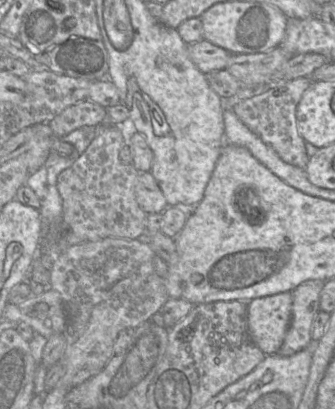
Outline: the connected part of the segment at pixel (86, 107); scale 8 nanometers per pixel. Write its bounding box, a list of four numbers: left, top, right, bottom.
[49,99,106,137]

